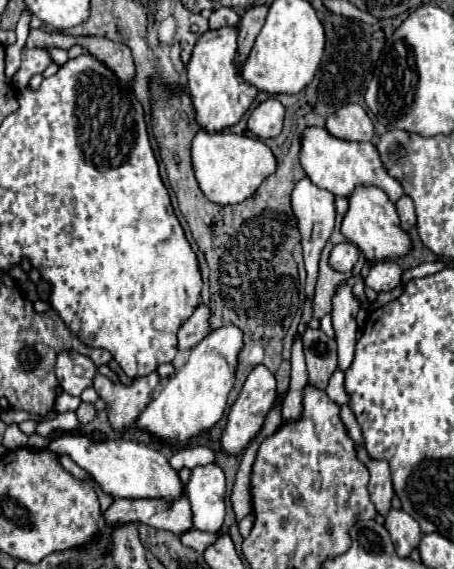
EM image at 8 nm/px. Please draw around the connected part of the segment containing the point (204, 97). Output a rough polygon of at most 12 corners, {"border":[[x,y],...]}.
{"border":[[236,27],[200,35],[188,93],[208,133],[236,125],[256,97],[234,67]]}

